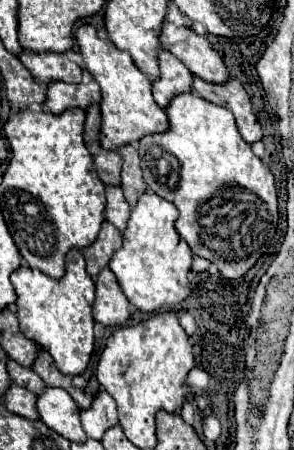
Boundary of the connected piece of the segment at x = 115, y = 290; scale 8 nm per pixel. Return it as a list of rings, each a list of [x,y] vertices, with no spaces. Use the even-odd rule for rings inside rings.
[[[111,269],[101,271],[97,277],[97,291],[95,291],[95,305],[93,305],[93,317],[97,323],[105,327],[121,327],[129,321],[129,301],[125,299],[119,281],[115,279]]]

